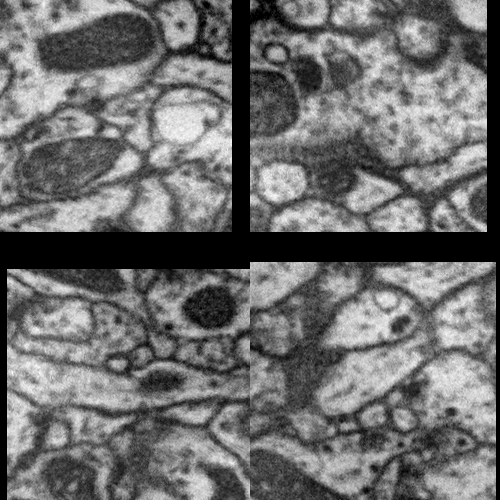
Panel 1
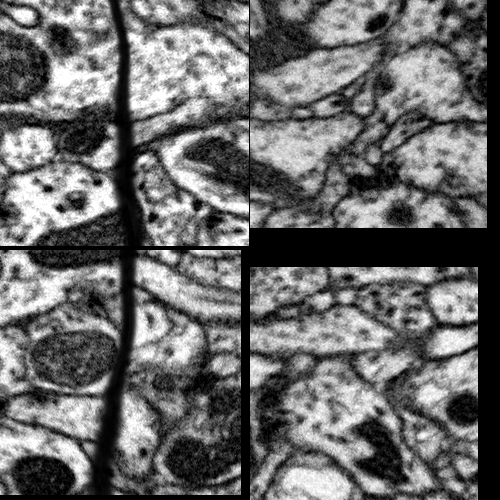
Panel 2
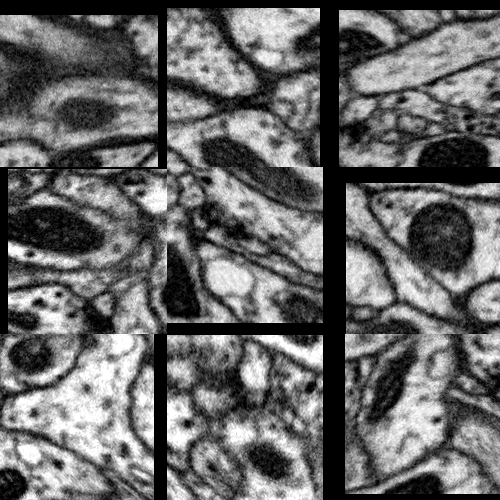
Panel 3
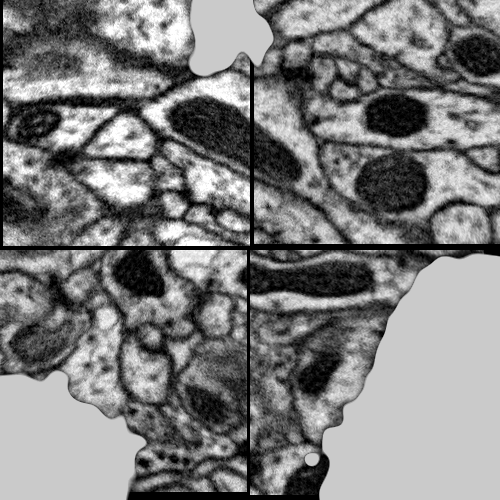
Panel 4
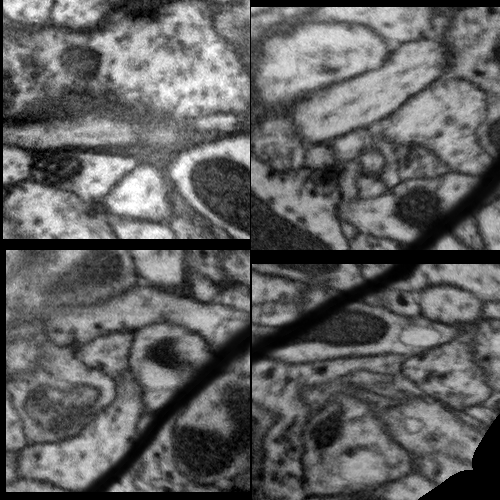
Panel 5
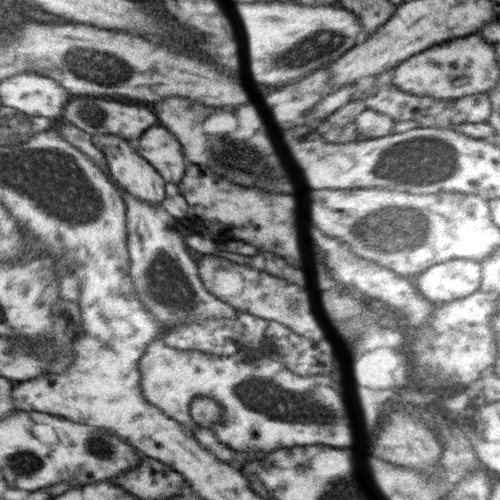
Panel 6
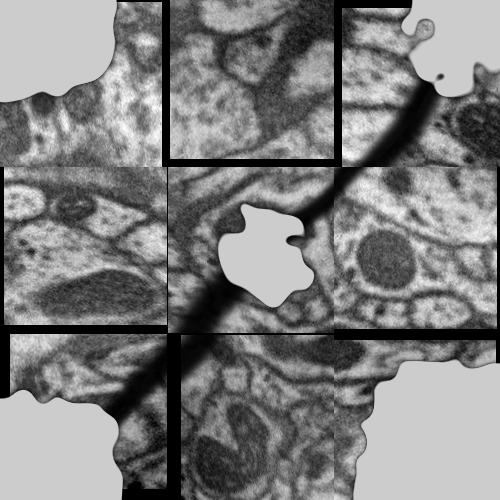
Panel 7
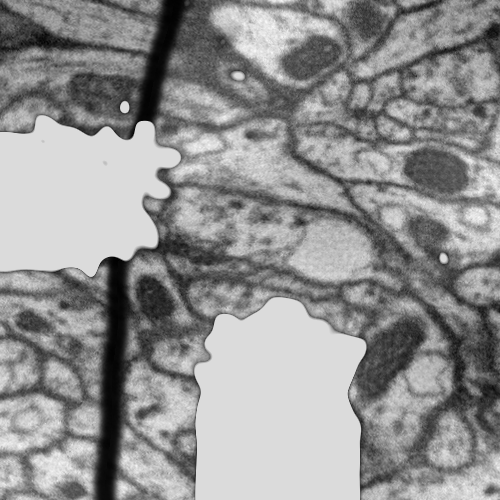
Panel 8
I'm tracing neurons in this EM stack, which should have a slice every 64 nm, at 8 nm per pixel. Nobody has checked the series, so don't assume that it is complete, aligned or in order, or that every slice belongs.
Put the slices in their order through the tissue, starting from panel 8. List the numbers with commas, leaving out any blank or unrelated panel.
8, 6, 3, 4, 5, 7, 1, 2

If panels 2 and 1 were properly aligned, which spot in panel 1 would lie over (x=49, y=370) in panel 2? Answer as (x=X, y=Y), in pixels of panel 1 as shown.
(x=38, y=180)

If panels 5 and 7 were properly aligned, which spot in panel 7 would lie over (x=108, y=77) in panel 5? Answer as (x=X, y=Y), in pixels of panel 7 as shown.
(x=114, y=121)

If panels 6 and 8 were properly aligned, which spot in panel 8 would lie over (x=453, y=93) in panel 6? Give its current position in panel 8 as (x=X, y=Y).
(x=454, y=104)

